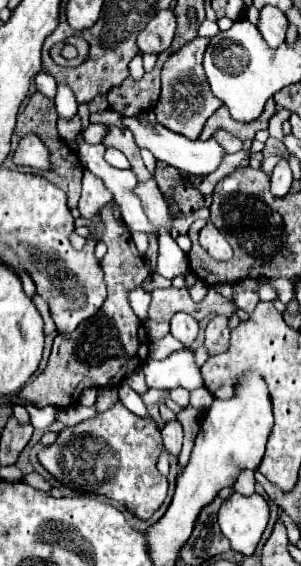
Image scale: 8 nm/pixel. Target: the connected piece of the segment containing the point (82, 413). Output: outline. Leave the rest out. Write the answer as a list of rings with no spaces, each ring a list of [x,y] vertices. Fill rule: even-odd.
[[[74,404],[70,408],[64,408],[64,410],[58,410],[58,416],[56,420],[62,422],[64,426],[76,426],[80,424],[82,420],[88,420],[88,418],[94,418],[98,412],[96,412],[96,406],[80,406],[80,404]]]

